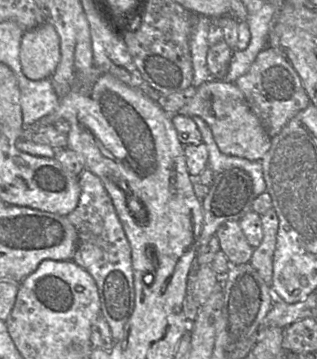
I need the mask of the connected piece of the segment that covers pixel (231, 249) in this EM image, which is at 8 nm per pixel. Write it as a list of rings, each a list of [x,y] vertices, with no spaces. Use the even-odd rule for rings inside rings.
[[[226,221],[217,230],[222,251],[231,265],[250,263],[254,248],[249,244],[239,221]]]

